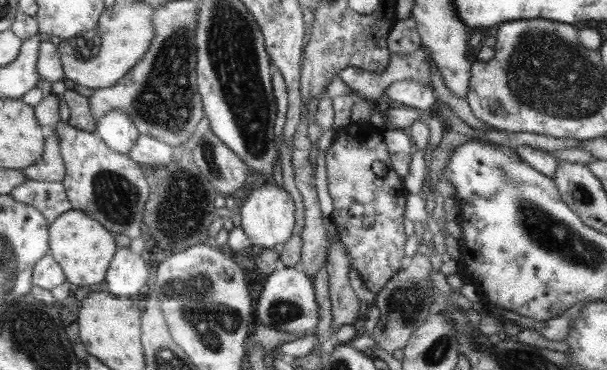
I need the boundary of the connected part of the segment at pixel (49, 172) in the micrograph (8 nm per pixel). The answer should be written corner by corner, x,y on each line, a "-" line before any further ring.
56,131
49,132
48,145
45,149
45,156
37,165
25,168
25,175
28,179
38,181
65,182
67,177
67,162
61,150

